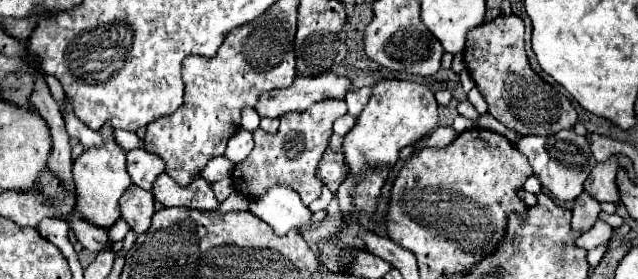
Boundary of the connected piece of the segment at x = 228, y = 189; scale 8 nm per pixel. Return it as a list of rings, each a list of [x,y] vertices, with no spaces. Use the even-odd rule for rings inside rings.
[[[223,179],[223,181],[217,181],[217,183],[213,183],[211,187],[213,187],[213,191],[215,191],[215,197],[217,197],[219,201],[227,199],[227,197],[233,193],[233,189],[235,189],[231,179]]]

